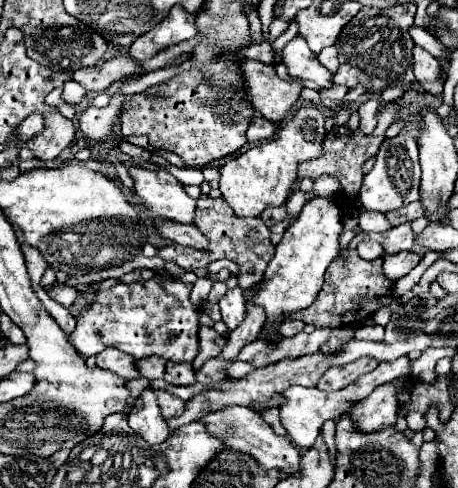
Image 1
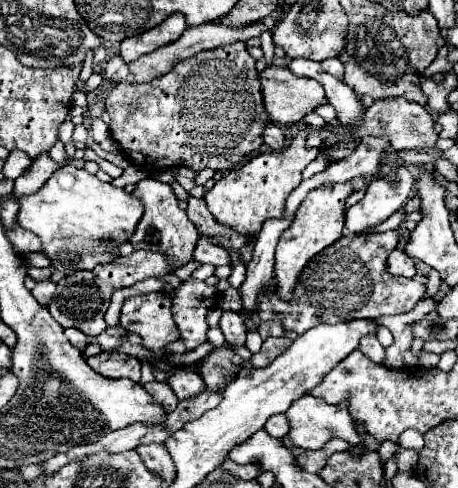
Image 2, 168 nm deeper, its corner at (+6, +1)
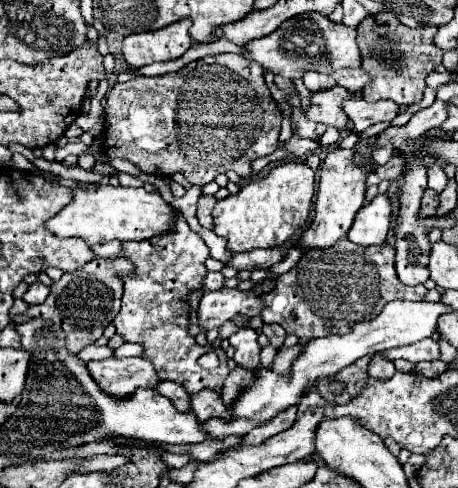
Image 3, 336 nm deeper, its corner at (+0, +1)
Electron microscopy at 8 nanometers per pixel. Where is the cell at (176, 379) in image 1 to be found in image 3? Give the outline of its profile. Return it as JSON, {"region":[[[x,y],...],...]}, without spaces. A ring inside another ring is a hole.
{"region":[[[204,388],[196,394],[192,394],[190,404],[192,404],[192,412],[196,414],[198,420],[208,420],[212,416],[224,416],[224,408],[226,408],[220,400],[220,394],[210,388]]]}

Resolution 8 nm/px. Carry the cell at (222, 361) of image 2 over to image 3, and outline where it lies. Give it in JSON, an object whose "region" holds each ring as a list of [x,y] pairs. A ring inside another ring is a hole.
{"region":[[[236,366],[234,370],[230,370],[230,374],[224,380],[220,398],[222,402],[228,406],[232,404],[232,400],[236,400],[236,392],[240,392],[240,388],[244,388],[244,384],[248,384],[248,380],[252,380],[252,372],[246,370],[244,366]]]}

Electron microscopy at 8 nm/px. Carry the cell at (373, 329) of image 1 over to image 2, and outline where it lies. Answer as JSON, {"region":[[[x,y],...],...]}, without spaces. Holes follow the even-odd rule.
{"region":[[[364,336],[364,338],[360,340],[360,350],[362,350],[374,364],[384,364],[386,350],[384,350],[384,346],[378,342],[376,336]]]}

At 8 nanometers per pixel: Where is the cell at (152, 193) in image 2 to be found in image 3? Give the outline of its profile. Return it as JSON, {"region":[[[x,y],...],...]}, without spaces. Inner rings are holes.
{"region":[[[176,212],[172,232],[162,232],[160,236],[140,242],[124,242],[122,246],[122,256],[136,262],[136,276],[124,278],[122,308],[114,320],[116,334],[120,334],[126,342],[138,342],[144,346],[144,358],[154,364],[160,380],[180,384],[188,394],[198,392],[200,388],[220,392],[224,378],[230,372],[228,364],[224,364],[226,356],[222,356],[222,364],[214,370],[200,368],[196,362],[210,348],[196,344],[196,340],[188,334],[186,294],[194,288],[202,288],[202,280],[206,276],[204,260],[210,256],[204,240],[192,232],[184,216]]]}

